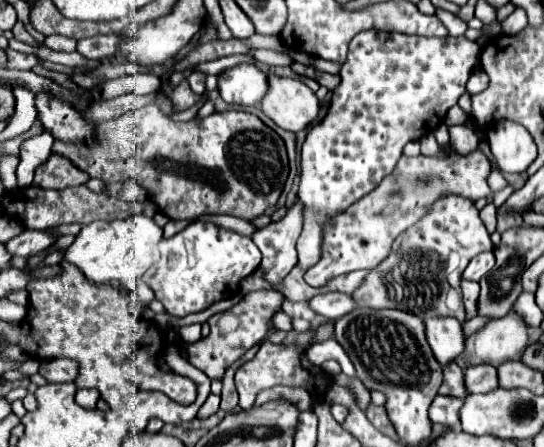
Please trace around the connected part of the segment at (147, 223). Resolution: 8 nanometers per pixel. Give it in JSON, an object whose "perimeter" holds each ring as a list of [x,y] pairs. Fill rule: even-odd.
{"perimeter":[[[142,214],[124,220],[94,222],[80,230],[74,242],[66,248],[64,258],[76,264],[82,274],[86,274],[88,280],[96,284],[104,284],[110,280],[138,280],[158,260],[156,244],[160,240],[162,228],[156,226],[152,218],[146,218]]]}

